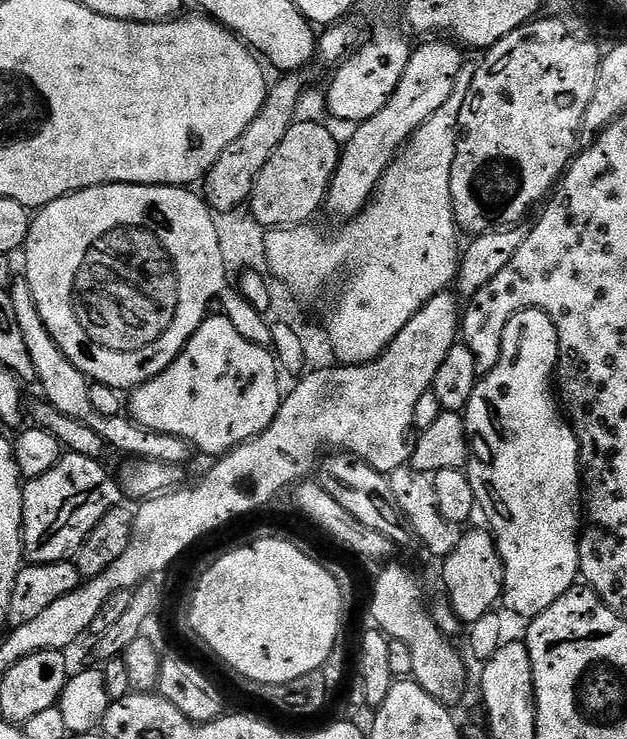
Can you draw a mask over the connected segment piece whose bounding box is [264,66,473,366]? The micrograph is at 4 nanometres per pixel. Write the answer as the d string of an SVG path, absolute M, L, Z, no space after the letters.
M465 66L461 68L458 78L454 82L454 90L450 94L450 98L446 98L446 103L438 110L434 110L434 114L429 120L417 130L412 137L409 138L407 144L396 153L395 160L388 165L384 176L380 180L380 184L376 188L375 194L369 199L368 203L355 213L333 236L327 236L324 232L312 228L311 223L297 224L294 228L274 228L265 231L265 252L268 259L268 272L271 273L277 281L291 288L295 295L300 298L304 296L312 296L315 292L320 292L335 276L340 276L344 272L344 289L340 292L340 301L336 304L336 309L328 316L328 340L332 343L332 352L337 356L341 365L349 364L365 364L371 360L376 360L386 350L386 346L390 346L390 342L394 342L394 338L402 330L402 326L406 326L406 322L410 322L410 318L414 318L414 314L418 314L418 310L422 310L422 306L426 306L426 302L430 302L430 298L434 298L439 292L445 291L455 281L458 271L458 244L456 248L456 236L458 237L458 229L456 227L456 219L452 213L452 199L450 198L450 170L454 166L454 154L456 153L456 141L458 139L458 114L462 110L462 102L466 102L466 94L470 90L470 82L472 81L473 69Z

